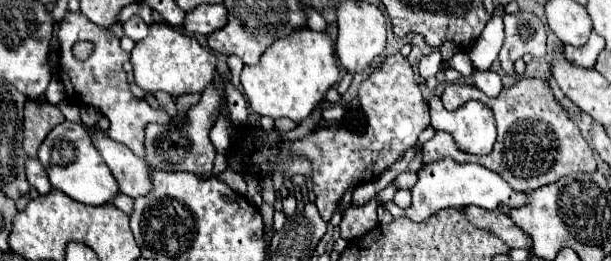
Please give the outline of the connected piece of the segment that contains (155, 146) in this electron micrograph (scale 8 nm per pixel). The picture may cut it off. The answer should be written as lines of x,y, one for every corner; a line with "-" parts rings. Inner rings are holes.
213,82
209,88
203,90
201,100
187,110
187,118
181,124
147,124
145,126
145,164
151,172
155,170
169,170
169,172
193,172
203,178
211,176
213,160
215,160
215,146
211,144
209,132
219,116
221,96
225,90
219,90

